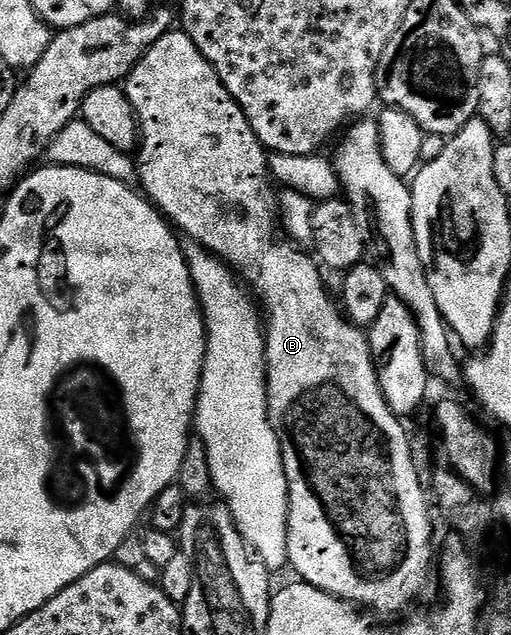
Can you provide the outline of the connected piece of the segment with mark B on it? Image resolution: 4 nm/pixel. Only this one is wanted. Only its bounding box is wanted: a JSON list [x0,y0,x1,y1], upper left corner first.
[122,31,434,617]

